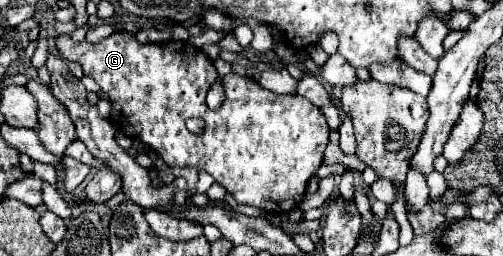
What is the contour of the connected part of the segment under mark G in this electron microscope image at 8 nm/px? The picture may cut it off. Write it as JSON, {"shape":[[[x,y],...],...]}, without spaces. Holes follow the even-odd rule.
{"shape":[[[114,32],[98,44],[88,44],[76,43],[69,34],[61,34],[57,37],[56,49],[63,59],[78,62],[84,68],[84,74],[92,76],[108,96],[112,104],[112,126],[128,138],[136,138],[150,146],[168,166],[190,166],[198,172],[208,172],[238,204],[266,210],[266,214],[286,214],[304,200],[306,184],[322,164],[330,134],[326,118],[306,98],[298,94],[278,96],[256,84],[252,78],[230,72],[222,78],[226,100],[212,112],[206,106],[206,92],[210,84],[220,78],[216,66],[202,50],[176,40],[164,44],[140,44],[130,32]],[[188,118],[200,118],[204,122],[202,134],[194,134],[184,126]]]}

